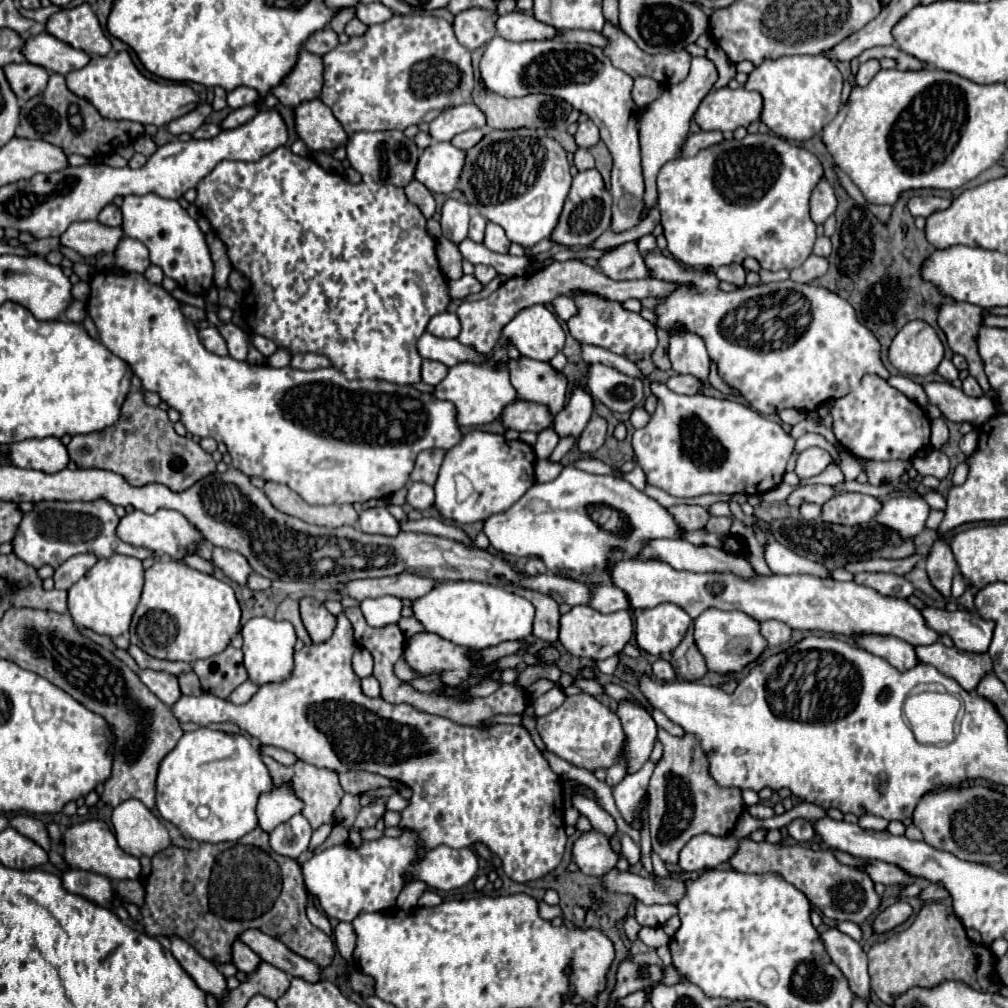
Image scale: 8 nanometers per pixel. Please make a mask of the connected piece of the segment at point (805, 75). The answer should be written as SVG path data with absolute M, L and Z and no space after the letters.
M781 56L777 60L765 60L745 82L747 90L763 96L761 122L767 124L773 134L797 142L813 138L837 116L841 86L841 72L827 56Z

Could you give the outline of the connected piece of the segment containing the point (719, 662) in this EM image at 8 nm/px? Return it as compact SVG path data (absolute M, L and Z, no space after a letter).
M707 608L697 620L695 620L695 644L705 656L707 668L727 674L727 672L739 672L749 662L757 660L759 654L765 650L767 642L759 634L759 622L743 612L721 612L717 608Z

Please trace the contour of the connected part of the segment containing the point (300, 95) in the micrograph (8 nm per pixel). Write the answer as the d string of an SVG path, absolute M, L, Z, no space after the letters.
M299 50L293 70L281 80L279 86L271 88L271 94L279 98L283 106L295 108L303 100L319 96L323 86L323 60L317 54Z

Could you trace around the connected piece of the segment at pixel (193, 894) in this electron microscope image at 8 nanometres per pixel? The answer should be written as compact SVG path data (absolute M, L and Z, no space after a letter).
M255 828L237 842L201 844L199 850L181 850L169 846L157 856L153 856L151 874L145 882L147 902L141 908L141 926L147 936L177 936L189 942L203 958L217 964L231 964L233 942L237 942L245 930L255 928L281 940L289 950L319 964L321 968L333 962L335 942L307 920L307 890L303 884L301 866L293 858L275 854L269 846L269 834L261 832L261 828Z

